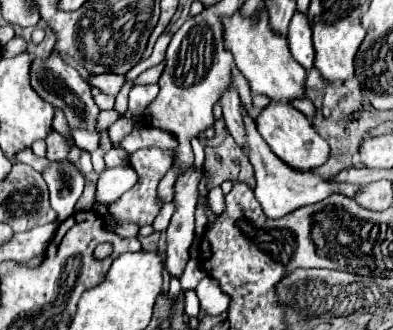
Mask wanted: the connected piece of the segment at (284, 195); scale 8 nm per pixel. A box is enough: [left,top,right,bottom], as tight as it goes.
[240,104,358,218]

